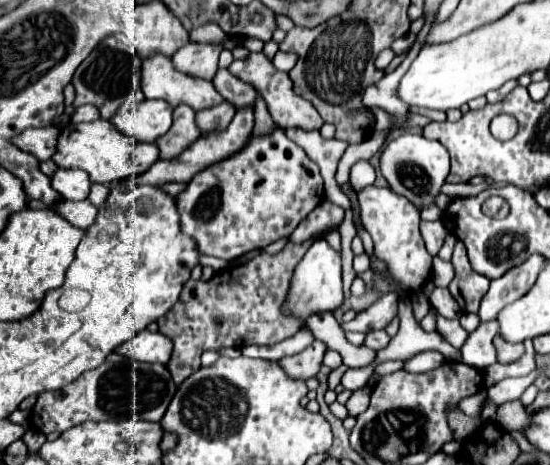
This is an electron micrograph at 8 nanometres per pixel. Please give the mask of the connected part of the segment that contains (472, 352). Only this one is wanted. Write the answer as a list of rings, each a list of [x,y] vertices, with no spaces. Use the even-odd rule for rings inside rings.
[[[481,322],[475,332],[471,332],[463,344],[463,356],[467,366],[487,368],[497,362],[497,352],[493,346],[493,336],[499,332],[499,322]]]

